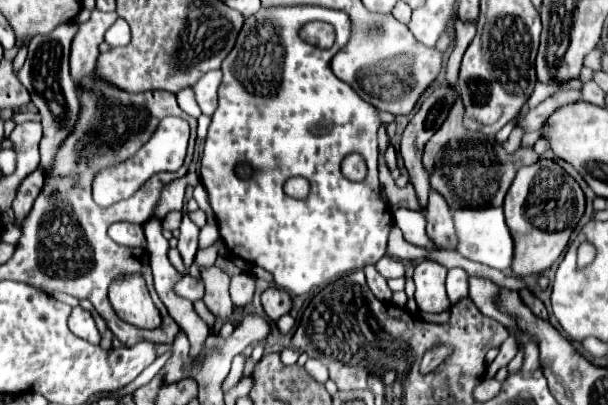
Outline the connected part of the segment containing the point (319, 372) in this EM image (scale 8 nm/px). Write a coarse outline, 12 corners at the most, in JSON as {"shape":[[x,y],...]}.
{"shape":[[307,360],[305,370],[321,384],[327,382],[327,368],[319,360]]}

